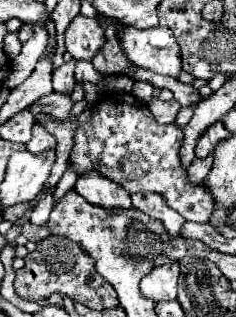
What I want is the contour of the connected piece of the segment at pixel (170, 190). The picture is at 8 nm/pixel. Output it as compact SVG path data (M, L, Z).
M108 93L92 107L90 119L76 127L70 165L78 177L96 171L128 193L158 193L166 199L168 207L184 219L208 223L214 199L202 185L190 185L190 181L186 181L186 171L178 161L178 145L182 145L182 129L176 125L158 125L148 105L130 93Z

